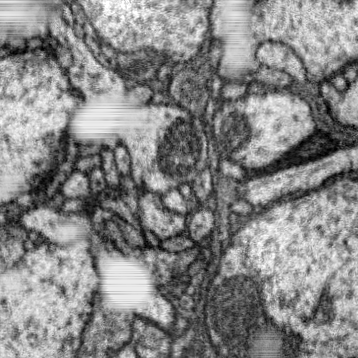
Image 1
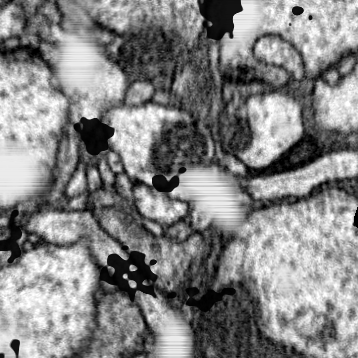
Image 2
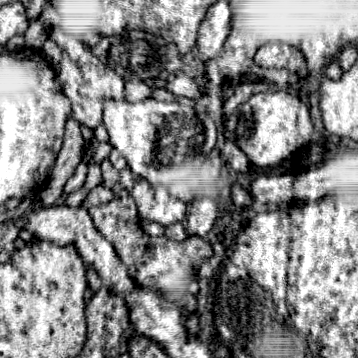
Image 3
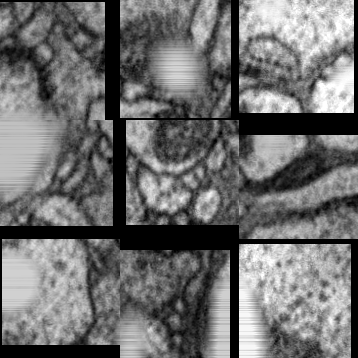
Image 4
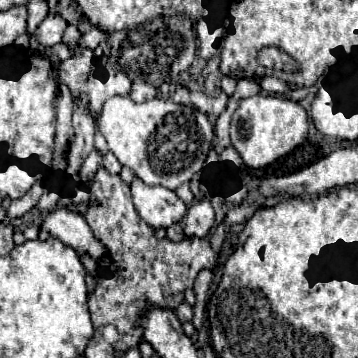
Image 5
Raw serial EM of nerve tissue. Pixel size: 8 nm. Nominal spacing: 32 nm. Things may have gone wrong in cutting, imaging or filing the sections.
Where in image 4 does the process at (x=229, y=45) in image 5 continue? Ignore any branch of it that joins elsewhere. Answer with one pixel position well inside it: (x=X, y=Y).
(x=308, y=18)

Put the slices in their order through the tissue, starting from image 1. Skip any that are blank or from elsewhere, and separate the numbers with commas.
1, 2, 3, 4, 5

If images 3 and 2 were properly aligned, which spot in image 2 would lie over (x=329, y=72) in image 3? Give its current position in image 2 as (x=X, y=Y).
(x=325, y=76)

